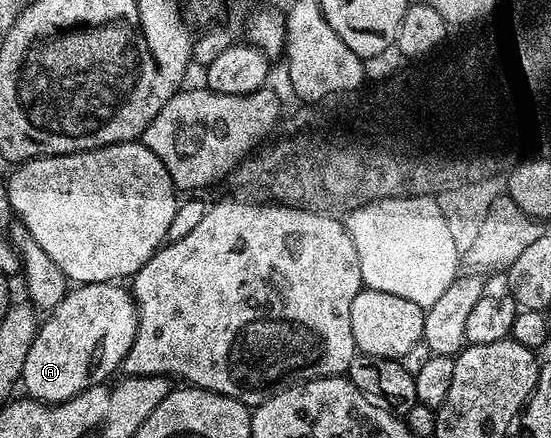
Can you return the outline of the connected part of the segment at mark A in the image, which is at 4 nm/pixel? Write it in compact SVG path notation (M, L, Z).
M104 281L90 285L78 284L70 288L54 309L48 310L49 317L40 322L31 351L27 351L27 363L23 363L20 384L34 401L44 401L47 405L57 405L60 401L71 399L96 385L106 384L114 376L116 369L125 364L127 351L135 341L137 330L137 303L132 292L124 289L124 284Z

